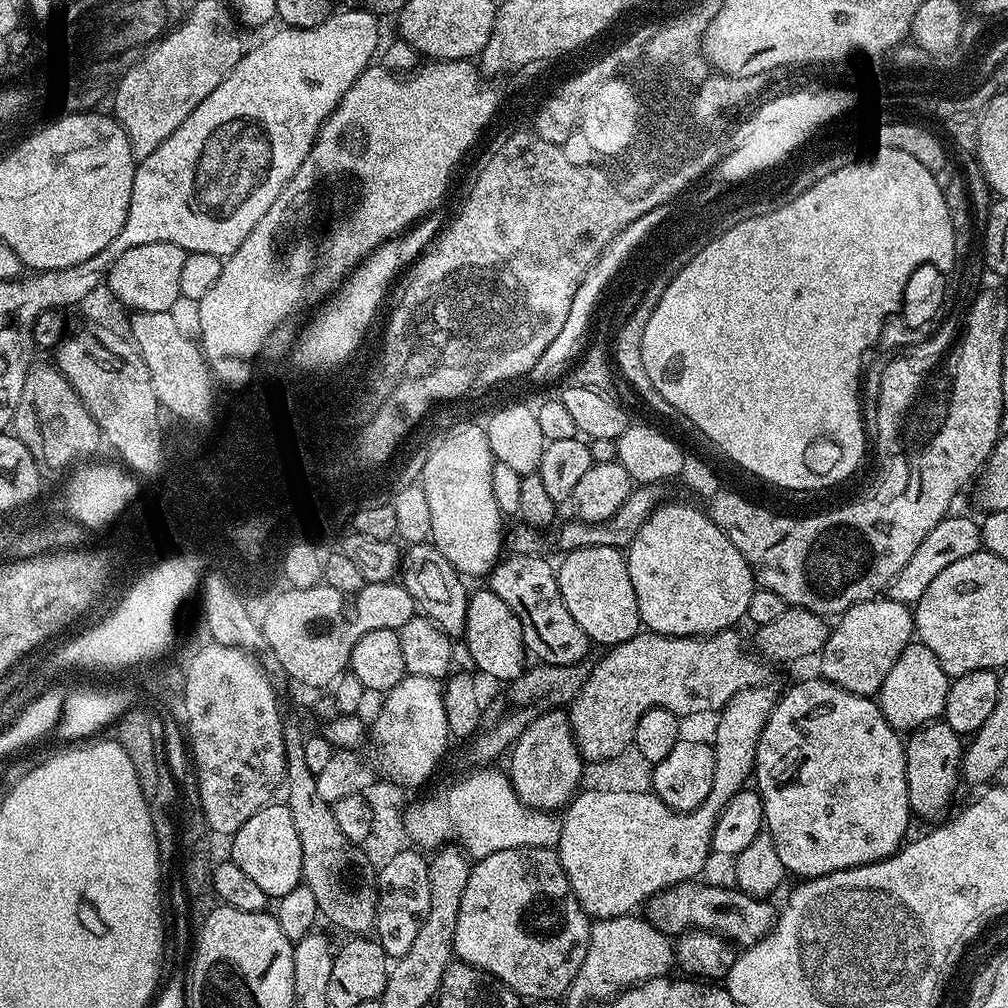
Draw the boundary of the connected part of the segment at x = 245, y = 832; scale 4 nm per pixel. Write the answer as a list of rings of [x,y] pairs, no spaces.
[[[273,802],[258,809],[230,837],[230,859],[270,898],[290,894],[304,879],[302,845],[287,803]]]

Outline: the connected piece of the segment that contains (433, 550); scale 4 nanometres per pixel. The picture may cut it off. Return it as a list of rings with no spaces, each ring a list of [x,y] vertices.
[[[431,542],[409,544],[403,549],[398,573],[399,583],[414,598],[417,609],[438,625],[447,636],[463,637],[466,626],[466,606],[470,595],[465,577],[448,561],[446,554]]]

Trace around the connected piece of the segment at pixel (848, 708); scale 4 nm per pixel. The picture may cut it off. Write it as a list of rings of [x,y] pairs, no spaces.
[[[823,678],[804,680],[793,688],[788,688],[777,699],[774,710],[762,730],[762,738],[758,738],[756,751],[756,766],[754,769],[754,788],[760,794],[760,801],[764,807],[764,823],[767,835],[774,838],[774,846],[778,846],[778,858],[782,858],[785,873],[792,872],[796,878],[811,878],[825,876],[831,872],[841,872],[847,868],[857,868],[863,864],[873,864],[885,860],[899,852],[905,843],[908,832],[908,819],[913,819],[914,813],[908,801],[906,790],[906,754],[904,753],[905,741],[901,733],[886,722],[879,703],[873,697],[859,696],[850,690],[842,690],[837,684]]]

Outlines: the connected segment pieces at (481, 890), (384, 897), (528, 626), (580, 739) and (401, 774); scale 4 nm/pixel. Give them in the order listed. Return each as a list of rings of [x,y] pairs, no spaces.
[[[553,849],[498,850],[472,864],[466,890],[462,890],[462,906],[458,906],[452,950],[457,961],[486,970],[521,998],[559,1001],[574,982],[582,958],[586,958],[592,926],[593,921],[576,901],[566,870],[562,870],[560,857]]]
[[[407,850],[395,855],[386,866],[378,870],[374,936],[379,940],[382,950],[386,950],[389,958],[398,958],[406,954],[406,950],[410,950],[410,945],[414,943],[414,938],[418,934],[418,926],[422,926],[426,910],[430,910],[428,861],[429,857],[423,851]]]
[[[508,554],[497,563],[496,567],[486,577],[487,587],[491,588],[514,614],[518,614],[518,622],[522,622],[522,638],[525,649],[537,656],[536,660],[541,664],[553,664],[554,666],[570,666],[579,664],[584,660],[583,656],[590,649],[588,635],[574,622],[570,610],[566,610],[566,602],[562,602],[562,590],[556,581],[556,568],[548,560],[543,560],[543,555],[522,556],[519,554]]]
[[[727,628],[724,632],[713,632],[710,636],[663,636],[657,632],[641,630],[637,632],[634,638],[630,638],[621,644],[613,644],[607,649],[608,652],[596,665],[590,668],[587,673],[587,680],[584,681],[580,692],[571,700],[570,707],[567,709],[568,721],[572,724],[572,734],[575,739],[578,750],[585,761],[595,762],[600,760],[612,759],[623,751],[631,749],[636,739],[636,731],[638,730],[638,718],[642,718],[642,714],[646,714],[646,710],[654,710],[661,708],[662,710],[670,710],[675,716],[687,718],[687,716],[700,716],[703,712],[719,713],[730,702],[730,698],[734,698],[734,694],[738,694],[747,688],[759,688],[765,683],[769,665],[751,647],[744,645],[744,640],[739,636],[736,628]]]
[[[405,675],[402,682],[385,693],[380,713],[370,724],[370,740],[376,743],[376,760],[387,779],[396,784],[409,786],[409,784],[424,784],[428,775],[440,764],[444,751],[450,745],[448,727],[446,726],[446,710],[444,709],[443,687],[439,681],[430,678],[418,678]]]

